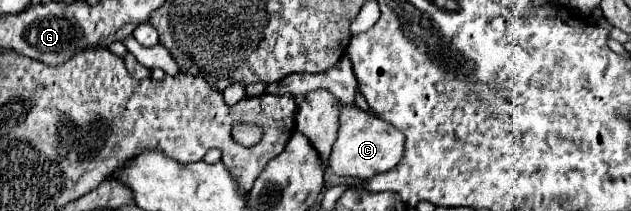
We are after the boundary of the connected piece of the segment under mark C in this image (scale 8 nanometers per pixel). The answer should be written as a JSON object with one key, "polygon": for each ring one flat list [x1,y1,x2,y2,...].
{"polygon":[[342,107,340,113,340,129,338,139,332,147,328,165,336,175,342,177,356,177,356,179,372,179,384,171,394,169,402,155,404,155,404,141,406,137,394,125,358,109,358,107]]}

